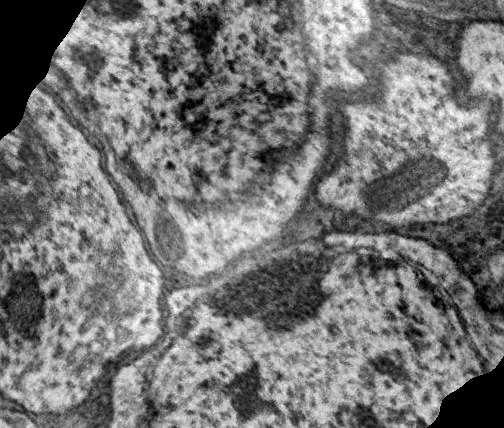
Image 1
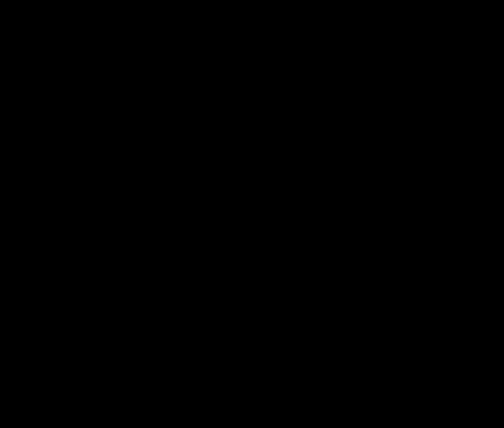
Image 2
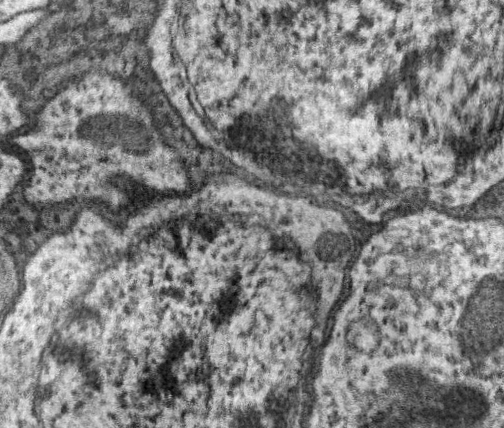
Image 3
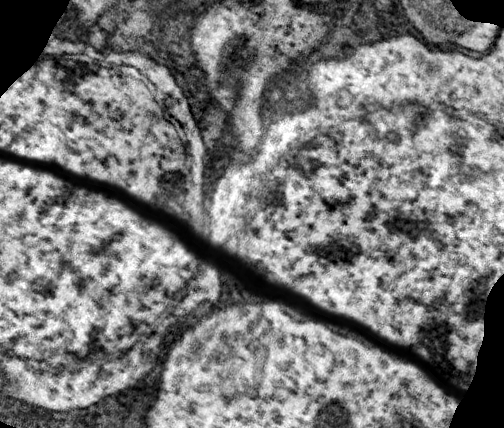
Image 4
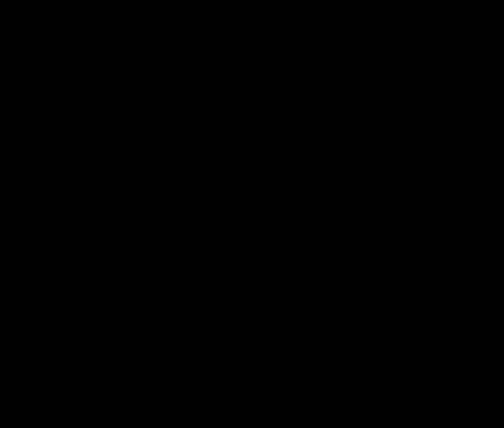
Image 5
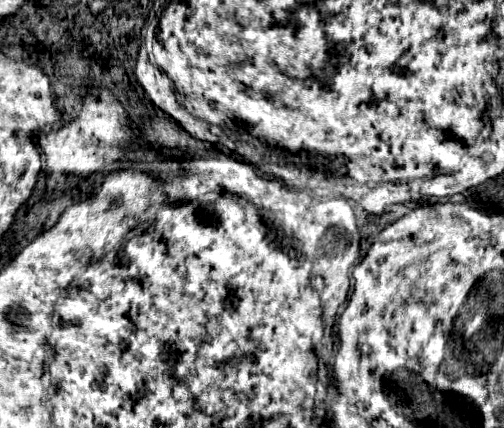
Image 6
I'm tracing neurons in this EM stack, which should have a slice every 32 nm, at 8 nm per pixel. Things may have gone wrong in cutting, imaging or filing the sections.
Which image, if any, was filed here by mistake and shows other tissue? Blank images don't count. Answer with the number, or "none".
none

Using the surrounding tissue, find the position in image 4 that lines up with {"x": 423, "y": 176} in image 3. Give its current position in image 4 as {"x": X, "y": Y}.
{"x": 137, "y": 323}

